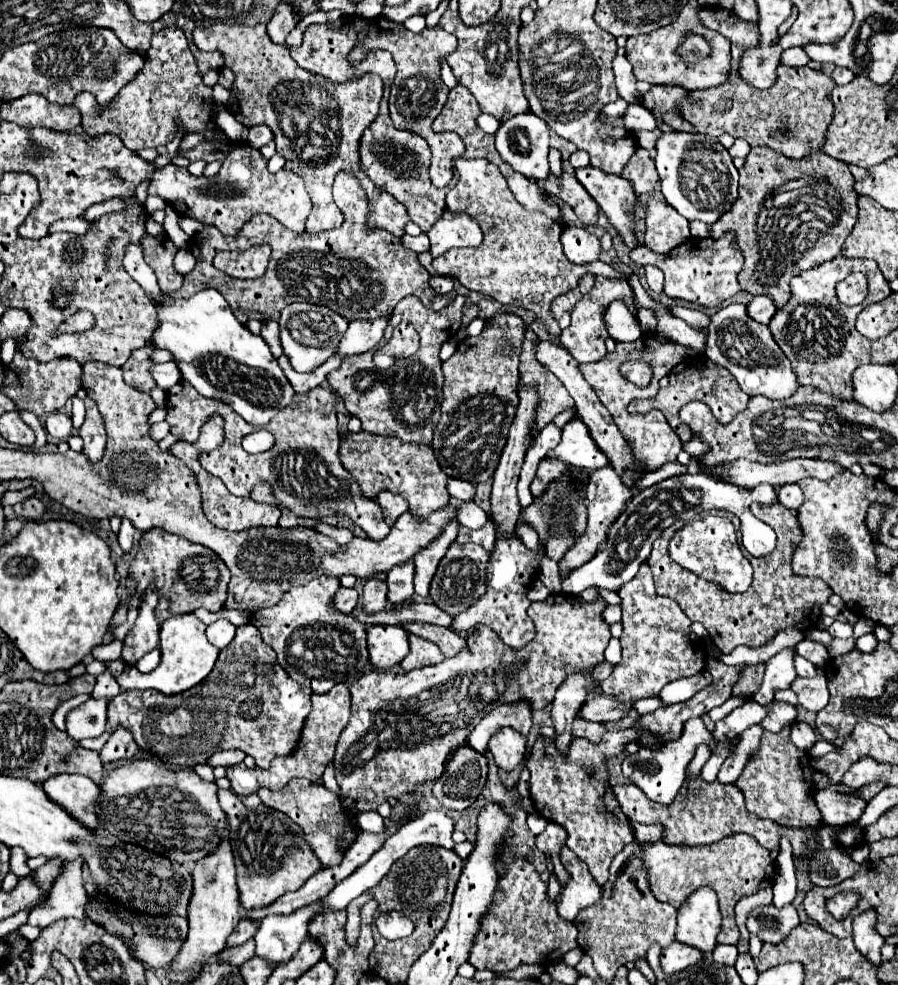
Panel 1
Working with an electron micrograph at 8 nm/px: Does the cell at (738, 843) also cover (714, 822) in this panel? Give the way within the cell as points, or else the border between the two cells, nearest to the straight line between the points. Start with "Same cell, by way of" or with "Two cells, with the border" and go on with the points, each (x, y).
Two cells, with the border (662, 841), (670, 845), (704, 846), (721, 841), (731, 834), (745, 833), (753, 836), (761, 846), (764, 846), (769, 851)

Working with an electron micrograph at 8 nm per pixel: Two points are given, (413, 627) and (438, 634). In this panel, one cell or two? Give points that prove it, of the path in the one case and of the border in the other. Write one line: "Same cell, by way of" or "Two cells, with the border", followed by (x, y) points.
Same cell, by way of (426, 632)

